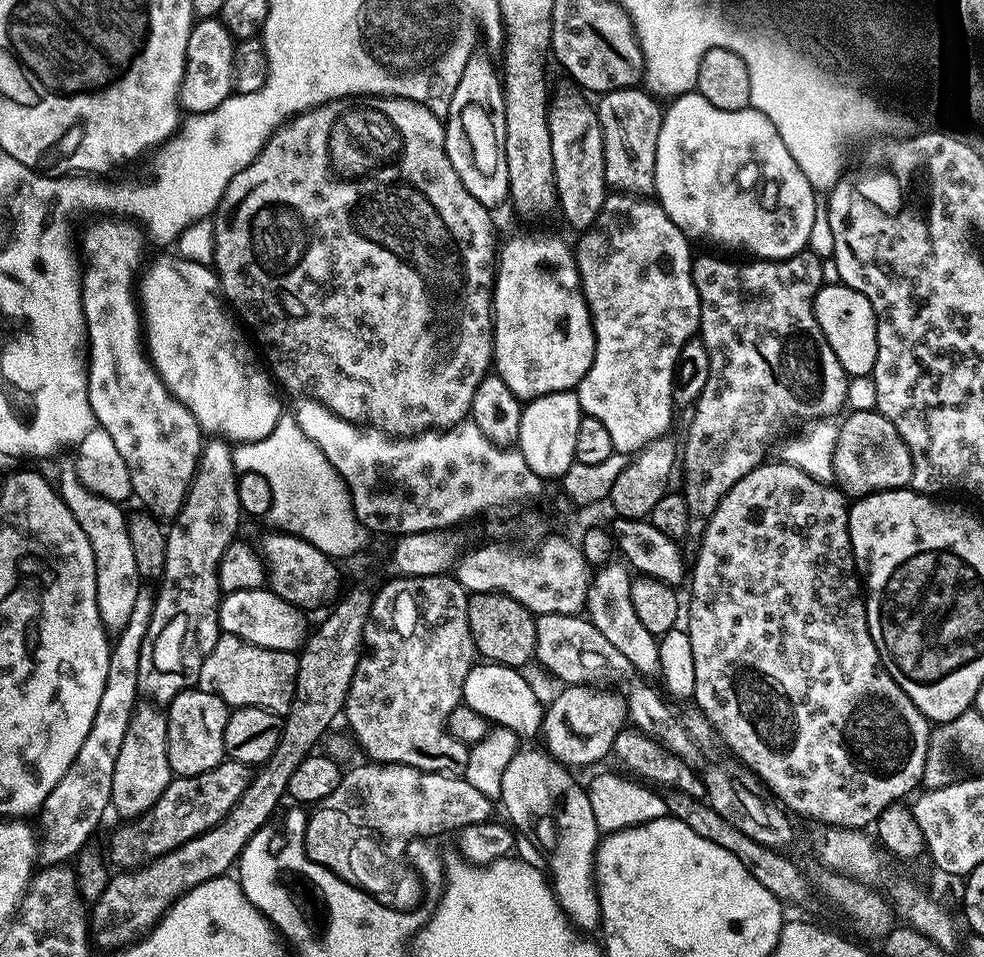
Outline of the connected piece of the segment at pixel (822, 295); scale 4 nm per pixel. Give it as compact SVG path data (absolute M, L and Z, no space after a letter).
M842 283L825 284L816 291L812 309L826 342L830 342L830 350L834 350L834 358L842 362L844 373L850 378L871 376L874 362L878 358L878 330L870 298L866 298L866 294L858 294L858 290Z

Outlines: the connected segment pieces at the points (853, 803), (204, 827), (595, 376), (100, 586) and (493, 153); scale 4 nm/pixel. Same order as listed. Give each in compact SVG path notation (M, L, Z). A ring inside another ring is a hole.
M762 462L750 474L746 474L732 487L718 502L718 510L707 520L702 535L699 537L700 549L696 552L696 565L690 568L690 584L692 580L692 601L686 604L686 631L690 638L690 650L694 650L694 697L695 707L703 712L704 717L712 724L717 737L730 748L773 792L775 799L789 813L802 816L810 816L820 824L833 824L839 828L867 829L875 825L876 819L891 804L903 801L903 796L911 797L921 787L924 779L924 767L928 757L928 742L930 739L930 722L920 713L918 706L910 702L906 690L890 678L882 658L878 654L878 646L874 646L874 638L870 638L870 626L868 625L868 609L865 597L862 595L862 580L858 575L858 561L852 555L852 543L850 542L850 530L848 529L849 501L843 492L831 483L821 483L810 478L802 469L795 468L792 464L775 462L768 464ZM736 664L746 664L751 669L761 668L768 673L769 678L774 676L777 682L782 682L780 690L792 692L794 702L798 702L796 714L798 714L798 726L802 732L796 736L760 736L758 724L758 704L762 706L764 700L758 696L758 688L745 686L745 688L732 688L732 675L736 672ZM814 686L814 702L812 700L798 700L798 696L808 694L812 698Z
M226 758L214 770L207 771L205 774L175 777L163 791L161 798L155 803L154 807L143 815L129 819L118 827L112 834L108 844L109 863L118 870L131 871L134 868L141 868L145 864L172 852L178 846L208 832L214 825L234 807L238 798L245 792L246 786L252 777L252 770L249 765L240 763L233 759Z
M608 194L594 227L574 244L580 291L588 303L596 335L594 362L574 391L585 416L598 418L610 433L613 453L639 454L648 444L665 435L672 424L672 375L676 359L700 326L700 299L692 277L693 245L652 198L640 194Z
M68 466L61 470L58 491L66 506L70 506L70 514L78 518L78 526L82 526L86 538L90 538L90 550L94 550L96 567L98 612L105 629L112 634L120 633L127 626L138 592L142 589L138 565L134 562L134 549L130 546L128 516L117 501L107 500L90 491L80 481L75 467Z
M473 54L462 70L454 98L450 98L448 115L443 121L446 154L462 178L462 186L470 190L485 208L495 209L495 204L509 199L508 163L506 162L506 110L504 89L498 70L481 54Z

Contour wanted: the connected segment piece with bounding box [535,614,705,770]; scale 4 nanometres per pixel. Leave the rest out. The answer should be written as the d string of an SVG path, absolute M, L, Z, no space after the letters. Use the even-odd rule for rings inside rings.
M548 614L537 617L536 619L536 655L535 659L554 676L556 676L563 685L578 684L589 685L599 688L609 688L616 690L617 695L627 706L627 712L631 725L644 736L650 737L652 741L662 746L668 753L674 754L689 767L700 770L704 764L704 752L699 748L693 739L690 738L688 731L681 717L672 712L671 708L660 698L659 694L649 685L651 684L636 667L629 661L602 634L592 621L581 615L562 615Z

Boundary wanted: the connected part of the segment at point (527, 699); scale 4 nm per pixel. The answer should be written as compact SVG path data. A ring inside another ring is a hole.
M478 662L472 666L463 683L463 703L489 723L511 729L519 739L537 737L543 729L546 710L524 674L504 664Z

